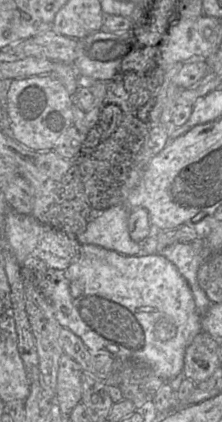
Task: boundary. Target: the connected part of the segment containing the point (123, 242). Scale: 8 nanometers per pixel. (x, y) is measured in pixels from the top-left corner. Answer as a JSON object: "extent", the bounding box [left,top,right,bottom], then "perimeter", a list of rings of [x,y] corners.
{"extent":[76,207,142,257],"perimeter":[[[125,207],[93,213],[85,230],[76,240],[81,245],[95,245],[124,256],[137,257],[142,254],[142,247],[128,239],[127,217],[128,211]]]}

